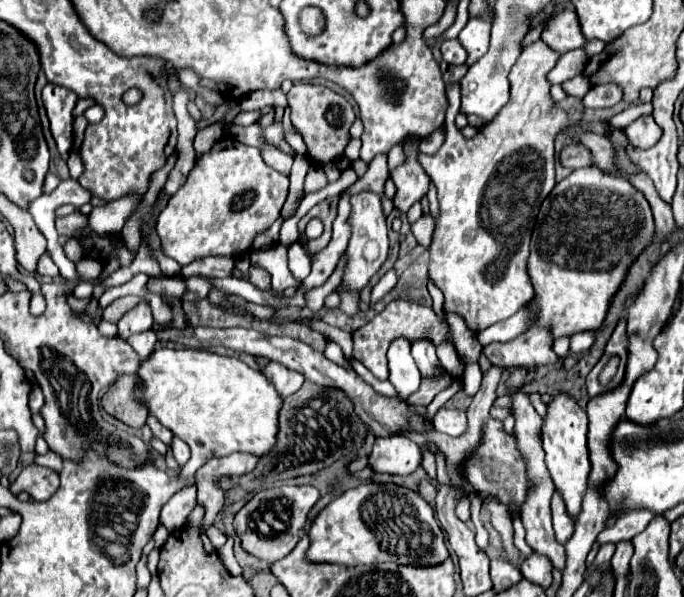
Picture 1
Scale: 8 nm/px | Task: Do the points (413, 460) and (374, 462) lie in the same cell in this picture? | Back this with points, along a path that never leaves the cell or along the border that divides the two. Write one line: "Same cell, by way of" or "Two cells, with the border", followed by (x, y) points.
Same cell, by way of (409, 455), (379, 464)

